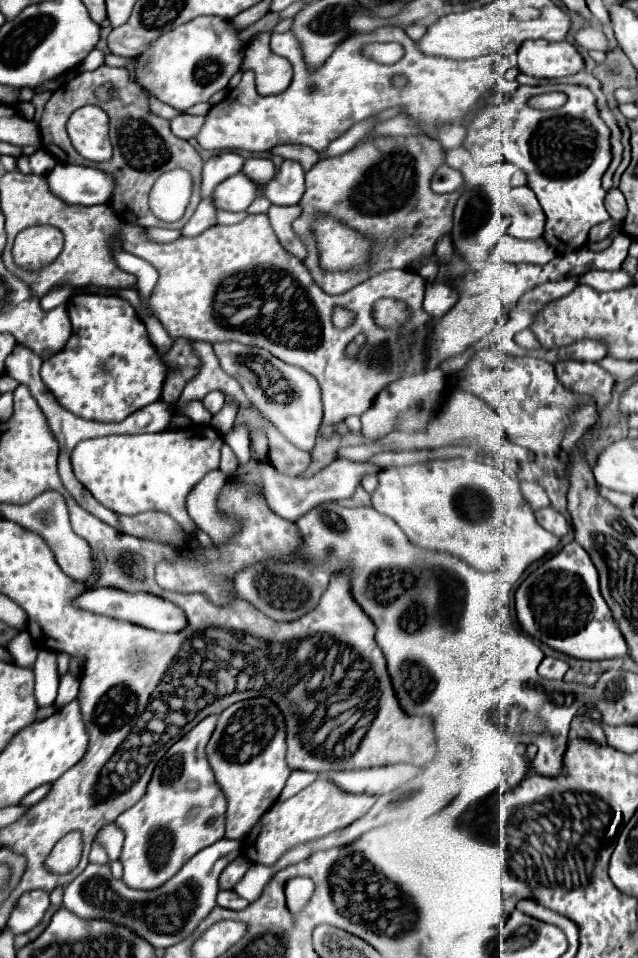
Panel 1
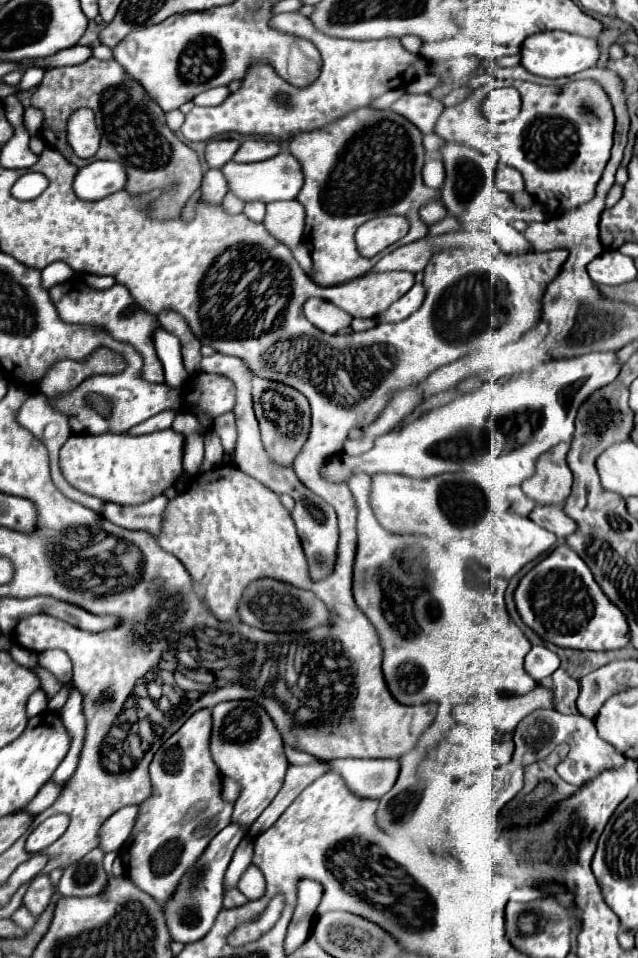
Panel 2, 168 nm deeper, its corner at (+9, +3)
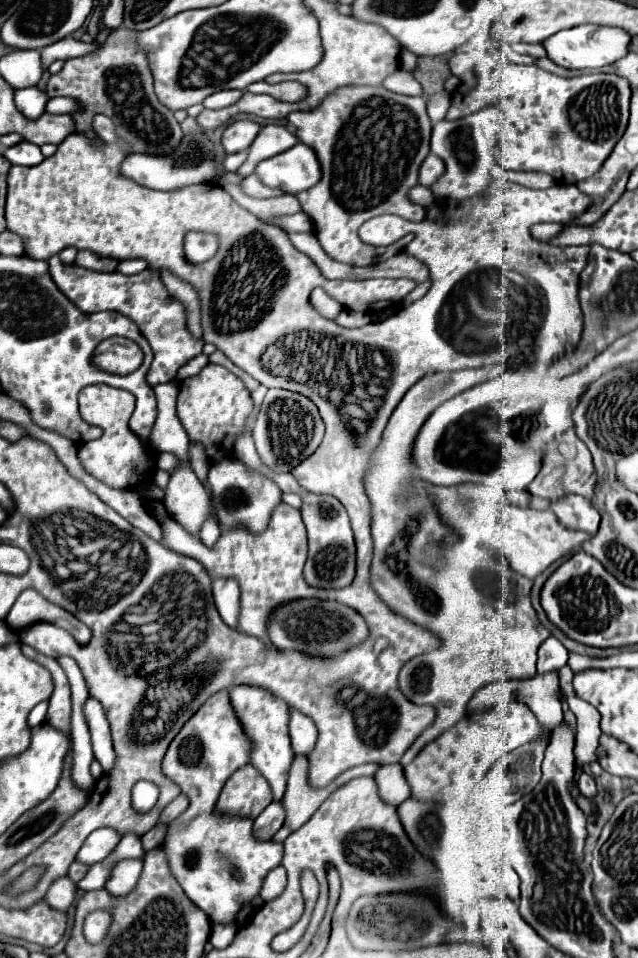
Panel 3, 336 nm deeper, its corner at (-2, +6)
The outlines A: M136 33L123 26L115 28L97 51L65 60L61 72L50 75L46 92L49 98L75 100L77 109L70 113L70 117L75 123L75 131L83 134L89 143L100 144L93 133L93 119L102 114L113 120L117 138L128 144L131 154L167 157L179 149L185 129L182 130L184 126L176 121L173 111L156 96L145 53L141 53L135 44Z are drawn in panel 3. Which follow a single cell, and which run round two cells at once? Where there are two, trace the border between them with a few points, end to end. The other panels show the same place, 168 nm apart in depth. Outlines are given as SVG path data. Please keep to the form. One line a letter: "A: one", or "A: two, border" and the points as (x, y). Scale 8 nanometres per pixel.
A: one

